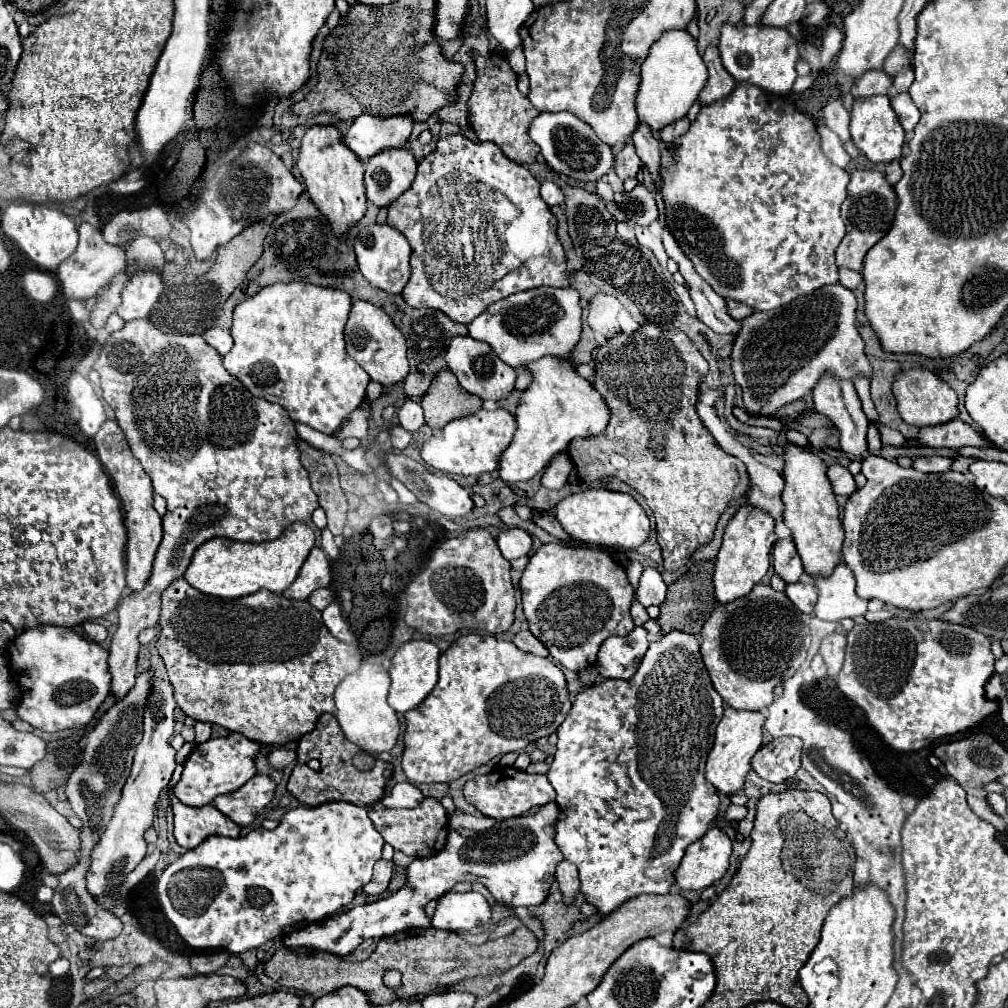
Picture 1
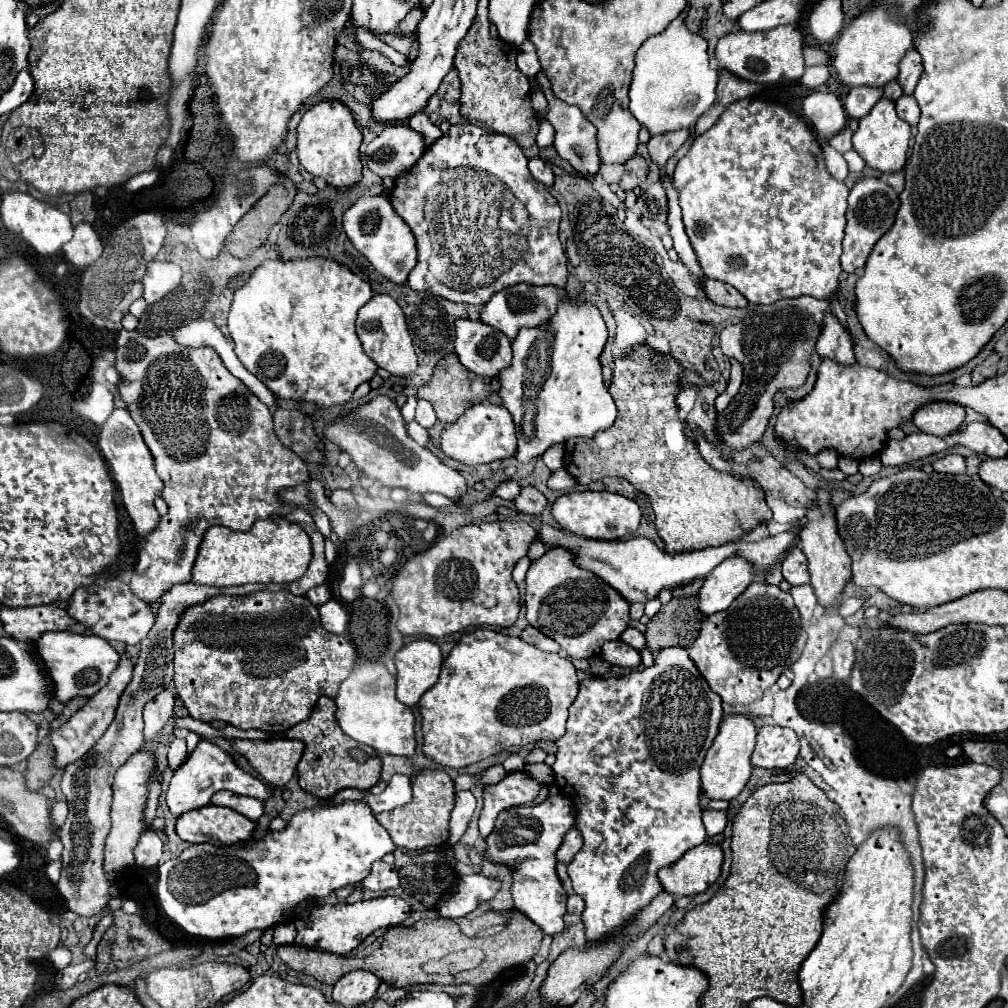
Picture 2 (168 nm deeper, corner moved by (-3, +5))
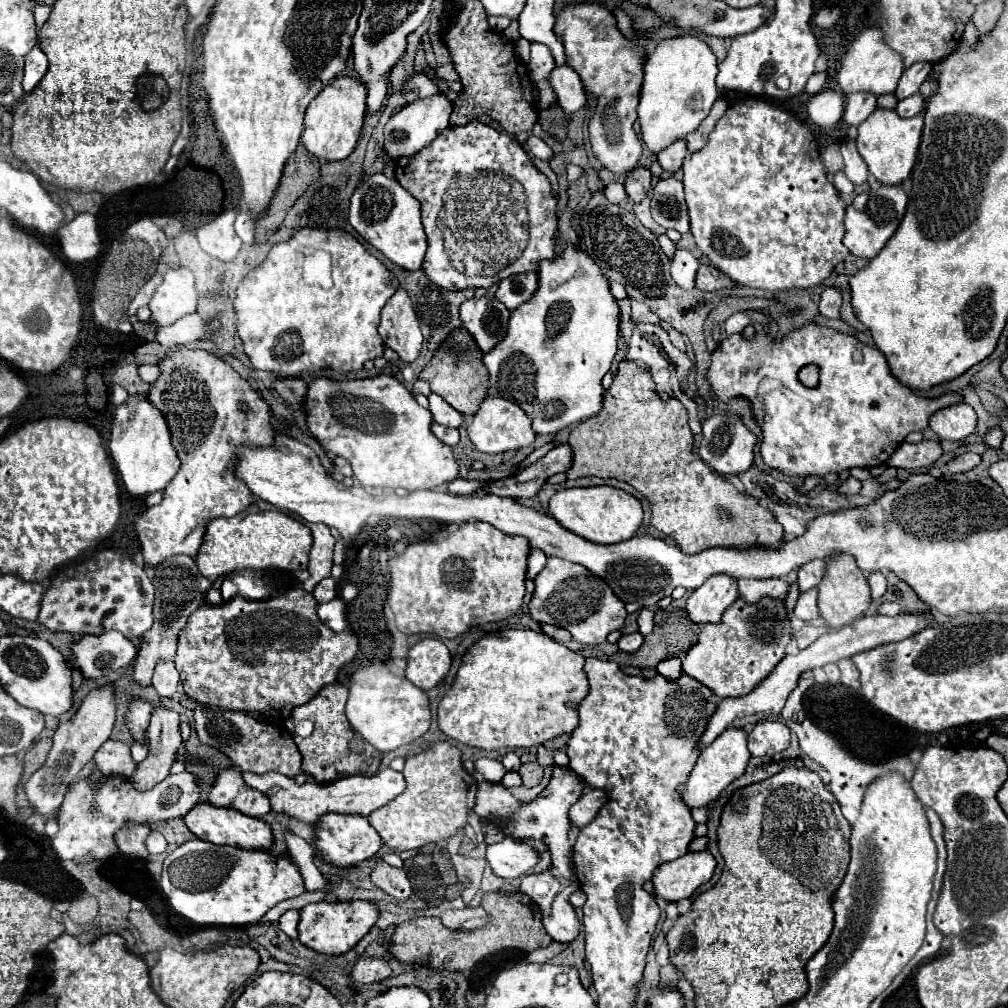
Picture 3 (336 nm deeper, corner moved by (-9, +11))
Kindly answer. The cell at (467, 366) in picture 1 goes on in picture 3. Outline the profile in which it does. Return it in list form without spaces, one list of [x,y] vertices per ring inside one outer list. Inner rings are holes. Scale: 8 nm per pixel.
[[[470,298],[460,306],[460,318],[482,352],[492,350],[504,336],[510,310],[496,298]]]

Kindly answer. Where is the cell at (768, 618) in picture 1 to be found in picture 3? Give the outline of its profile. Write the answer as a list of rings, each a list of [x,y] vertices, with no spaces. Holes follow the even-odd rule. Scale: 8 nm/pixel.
[[[762,598],[758,604],[744,604],[736,600],[726,608],[720,624],[702,626],[698,642],[682,658],[682,668],[688,676],[712,688],[718,698],[746,696],[784,658],[790,640],[792,626],[782,602]]]

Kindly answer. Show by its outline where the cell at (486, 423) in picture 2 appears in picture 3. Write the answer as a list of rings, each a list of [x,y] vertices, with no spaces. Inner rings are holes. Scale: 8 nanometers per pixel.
[[[488,396],[482,402],[480,410],[468,420],[468,436],[476,446],[476,450],[486,454],[518,450],[530,446],[536,440],[536,432],[532,430],[532,420],[526,416],[526,412],[522,412],[522,408],[518,408],[516,404],[512,404],[502,396],[494,396],[494,398]]]

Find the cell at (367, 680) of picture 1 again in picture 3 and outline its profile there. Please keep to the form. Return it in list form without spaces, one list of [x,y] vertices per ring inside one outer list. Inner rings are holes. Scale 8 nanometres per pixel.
[[[370,664],[360,668],[350,678],[350,696],[346,716],[356,732],[372,744],[380,754],[392,752],[404,744],[414,742],[430,728],[430,708],[424,690],[410,684],[406,678],[394,676],[384,664]]]

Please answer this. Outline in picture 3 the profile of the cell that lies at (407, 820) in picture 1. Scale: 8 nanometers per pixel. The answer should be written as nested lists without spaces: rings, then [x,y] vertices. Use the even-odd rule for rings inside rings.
[[[438,740],[420,754],[408,756],[402,770],[406,790],[394,802],[374,810],[368,820],[382,836],[384,846],[392,850],[414,850],[430,842],[442,842],[456,836],[474,808],[476,780],[462,766],[462,752],[448,740]]]

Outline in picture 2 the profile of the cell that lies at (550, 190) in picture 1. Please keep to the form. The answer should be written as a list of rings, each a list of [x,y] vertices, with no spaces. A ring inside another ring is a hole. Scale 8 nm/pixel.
[[[532,158],[532,160],[528,162],[528,168],[530,168],[534,180],[538,180],[540,184],[544,184],[546,188],[550,188],[550,186],[554,184],[554,174],[552,174],[550,166],[544,164],[540,158]]]

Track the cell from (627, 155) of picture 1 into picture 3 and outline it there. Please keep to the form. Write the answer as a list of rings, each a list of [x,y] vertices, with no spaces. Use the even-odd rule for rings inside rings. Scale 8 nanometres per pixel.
[[[638,166],[634,172],[630,172],[626,176],[626,182],[624,182],[626,194],[630,196],[630,200],[634,204],[638,204],[638,202],[642,202],[646,198],[648,190],[650,190],[650,184],[652,184],[652,174],[644,166]]]

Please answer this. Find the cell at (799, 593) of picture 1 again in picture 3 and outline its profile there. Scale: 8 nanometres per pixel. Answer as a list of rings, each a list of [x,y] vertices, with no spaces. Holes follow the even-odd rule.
[[[812,588],[808,592],[800,592],[798,596],[798,602],[796,602],[796,608],[794,608],[794,614],[806,622],[810,620],[816,620],[820,614],[818,614],[818,606],[816,606],[816,600],[818,600],[818,590]]]

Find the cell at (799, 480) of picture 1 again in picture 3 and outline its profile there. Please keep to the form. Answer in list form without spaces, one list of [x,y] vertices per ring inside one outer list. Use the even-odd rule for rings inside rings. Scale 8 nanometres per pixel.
[[[846,554],[834,556],[828,562],[828,572],[826,572],[824,580],[818,584],[818,608],[820,608],[820,616],[826,620],[826,624],[832,630],[838,630],[838,628],[854,622],[858,616],[862,616],[868,610],[870,602],[872,602],[872,598],[870,598],[868,580],[864,578],[862,570],[854,564],[854,558],[846,556]]]

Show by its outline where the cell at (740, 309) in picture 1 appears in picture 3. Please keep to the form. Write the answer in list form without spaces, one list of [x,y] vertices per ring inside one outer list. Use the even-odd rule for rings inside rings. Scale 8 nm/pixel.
[[[702,264],[698,268],[698,272],[696,272],[696,288],[706,290],[706,292],[714,292],[714,290],[728,288],[728,286],[734,286],[734,282],[726,274],[722,274],[720,270],[716,270],[714,266]]]

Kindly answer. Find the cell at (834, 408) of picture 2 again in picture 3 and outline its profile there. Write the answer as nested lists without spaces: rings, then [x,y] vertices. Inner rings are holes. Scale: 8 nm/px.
[[[806,324],[784,334],[780,340],[772,338],[766,330],[756,332],[748,340],[744,334],[726,336],[712,352],[712,366],[706,378],[712,386],[712,392],[724,404],[730,404],[730,400],[738,396],[750,400],[752,418],[762,430],[762,462],[790,478],[822,478],[828,472],[838,474],[850,468],[880,466],[892,456],[892,452],[910,432],[922,432],[928,428],[928,420],[936,410],[962,402],[960,394],[946,394],[934,400],[916,396],[910,388],[898,384],[898,380],[890,374],[884,356],[876,348],[860,342],[854,336],[820,324]],[[806,362],[820,366],[820,384],[816,388],[806,388],[798,378],[798,372],[802,366],[806,366]]]

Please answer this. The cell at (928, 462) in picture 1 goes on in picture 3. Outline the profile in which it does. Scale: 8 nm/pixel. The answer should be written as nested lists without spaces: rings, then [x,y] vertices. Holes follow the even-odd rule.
[[[966,452],[966,454],[962,454],[962,456],[956,456],[954,460],[950,460],[950,462],[946,464],[946,468],[948,468],[950,472],[968,472],[968,470],[976,468],[980,462],[982,462],[982,458],[980,458],[978,454]]]

